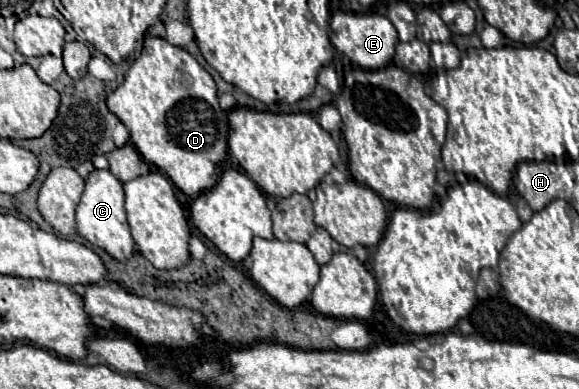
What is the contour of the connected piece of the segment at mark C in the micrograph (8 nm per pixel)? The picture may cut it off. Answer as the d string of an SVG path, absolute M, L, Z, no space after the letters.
M94 169L86 179L86 189L76 207L76 229L88 243L104 249L110 257L118 261L126 261L130 259L130 255L134 255L134 239L130 235L126 219L122 183L110 171Z

